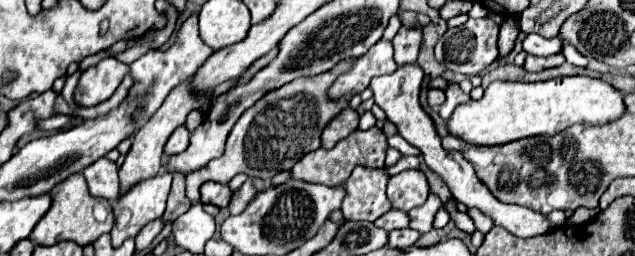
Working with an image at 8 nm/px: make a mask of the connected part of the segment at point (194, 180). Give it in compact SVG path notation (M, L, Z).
M354 58L344 60L336 64L332 72L318 74L318 78L298 78L296 82L290 82L288 86L282 86L280 90L266 94L262 102L256 102L256 106L248 108L232 128L226 140L224 154L216 160L210 160L204 168L190 172L186 176L186 196L190 198L190 202L200 202L200 186L208 180L228 184L236 174L270 180L278 172L290 170L304 154L320 148L320 134L324 126L332 120L332 116L336 116L342 108L348 106L346 100L328 102L328 86L334 82L336 76L348 70L352 62Z

